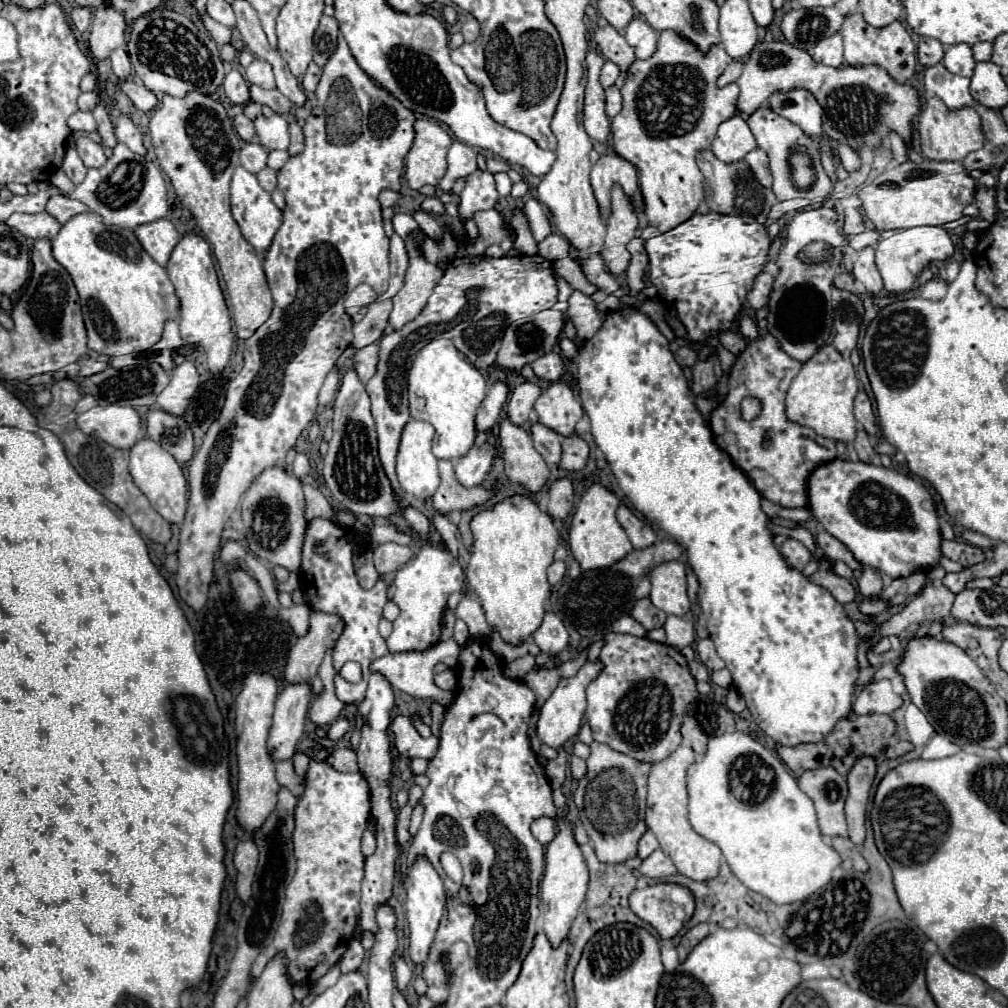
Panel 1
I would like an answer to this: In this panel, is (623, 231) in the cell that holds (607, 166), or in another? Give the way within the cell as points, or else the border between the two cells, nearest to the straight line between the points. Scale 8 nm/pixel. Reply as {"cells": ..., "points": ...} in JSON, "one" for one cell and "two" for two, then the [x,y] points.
{"cells":"two","points":[[606,220],[610,217],[611,213],[612,187],[615,184],[621,185],[622,189],[624,190],[624,193],[630,198]]}

